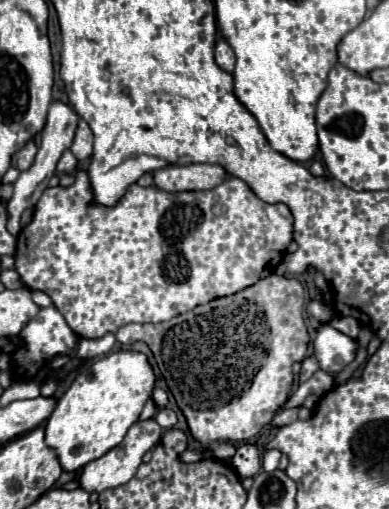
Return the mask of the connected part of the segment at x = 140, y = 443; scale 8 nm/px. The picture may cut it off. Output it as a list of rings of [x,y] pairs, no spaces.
[[[154,419],[136,421],[136,423],[128,429],[124,441],[122,441],[118,447],[114,447],[112,451],[108,451],[106,455],[102,455],[102,457],[96,459],[96,461],[90,461],[88,467],[82,469],[82,475],[80,475],[80,485],[82,485],[82,489],[86,489],[88,493],[92,493],[92,491],[98,491],[98,493],[100,493],[100,491],[104,491],[104,489],[110,489],[110,487],[118,487],[118,485],[128,483],[128,481],[134,477],[138,465],[142,463],[144,453],[150,451],[150,449],[160,441],[160,437],[162,437],[162,427],[160,427]]]

